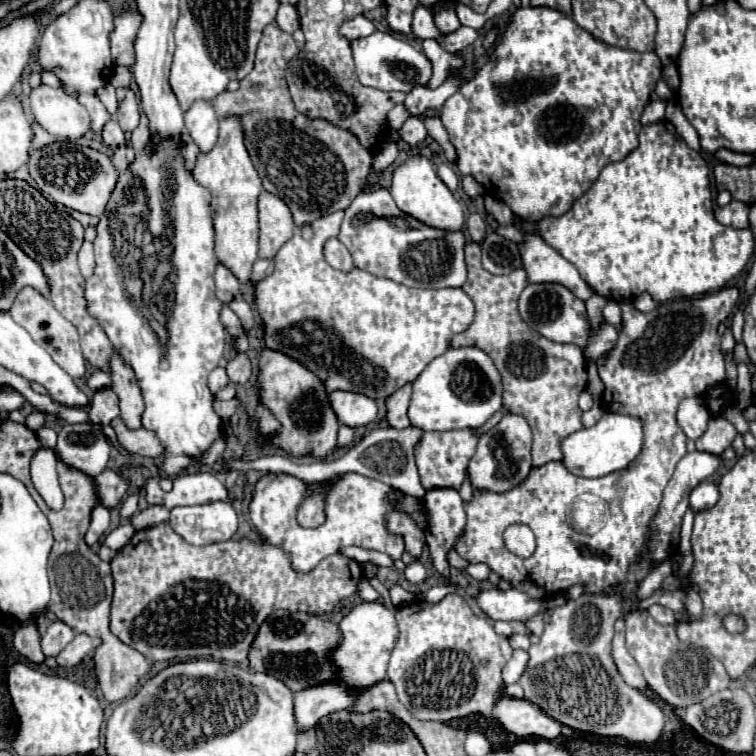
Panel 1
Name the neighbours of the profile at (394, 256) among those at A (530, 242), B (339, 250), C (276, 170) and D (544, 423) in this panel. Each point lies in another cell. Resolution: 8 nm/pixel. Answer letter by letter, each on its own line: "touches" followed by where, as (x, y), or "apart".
A: apart
B: touches (347, 249)
C: touches (352, 200)
D: touches (464, 248)

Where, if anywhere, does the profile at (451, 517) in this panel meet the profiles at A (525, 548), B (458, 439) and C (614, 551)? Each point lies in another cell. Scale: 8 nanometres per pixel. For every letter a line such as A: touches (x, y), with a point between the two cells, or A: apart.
A: apart
B: touches (442, 486)
C: touches (463, 525)

